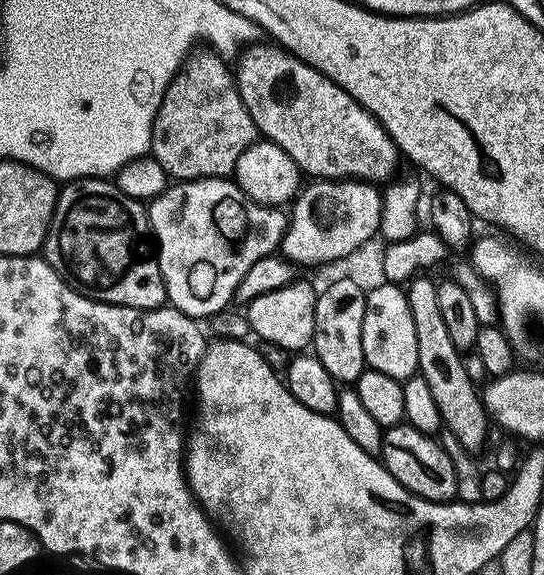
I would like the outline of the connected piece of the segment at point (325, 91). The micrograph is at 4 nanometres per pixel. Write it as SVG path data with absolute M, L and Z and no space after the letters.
M249 44L244 47L236 55L237 66L235 62L235 77L237 80L237 91L243 100L243 104L247 108L247 112L251 116L253 123L257 125L258 135L262 139L274 142L278 145L298 166L300 173L313 180L328 180L328 179L357 179L361 182L369 182L374 184L385 184L390 181L398 173L397 158L399 159L399 151L396 144L391 140L389 133L385 131L379 124L379 120L371 112L367 112L356 100L347 92L343 92L343 88L339 88L339 84L335 84L327 76L323 76L323 72L319 72L315 68L308 66L306 62L301 62L298 58L289 53L288 50L281 49L276 44L268 44L269 46L257 46L261 44Z

